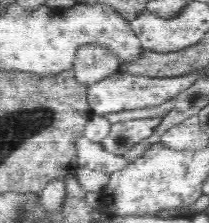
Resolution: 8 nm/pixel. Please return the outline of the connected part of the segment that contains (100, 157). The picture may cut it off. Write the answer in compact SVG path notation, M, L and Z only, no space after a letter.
M85 135L76 139L78 166L101 171L112 177L114 172L124 170L130 163L126 158L105 151L100 144L90 142Z

